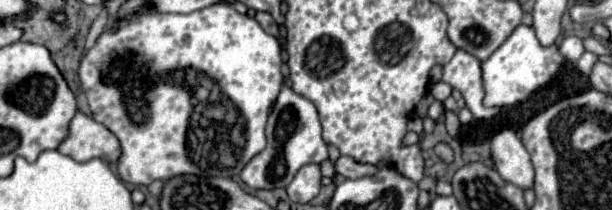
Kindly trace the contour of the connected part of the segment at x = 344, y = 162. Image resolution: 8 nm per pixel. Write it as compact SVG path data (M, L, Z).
M340 157L334 163L334 169L336 169L336 173L340 173L346 179L356 179L356 177L366 177L366 175L376 173L378 167L376 165L360 165L360 163L352 161L352 157Z

